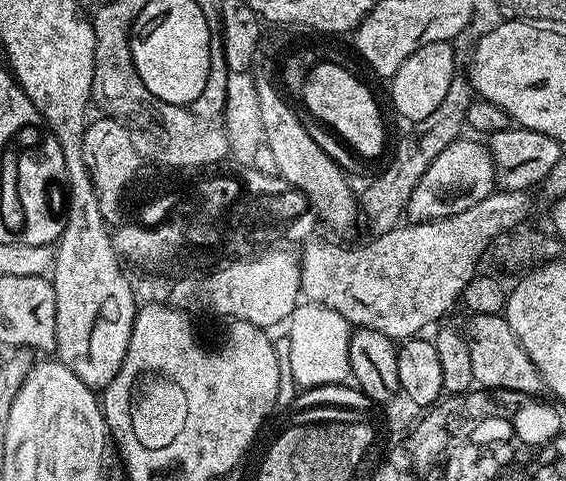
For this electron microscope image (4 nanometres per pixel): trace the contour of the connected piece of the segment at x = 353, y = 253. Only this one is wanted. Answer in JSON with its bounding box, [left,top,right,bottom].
[298,189,532,339]

